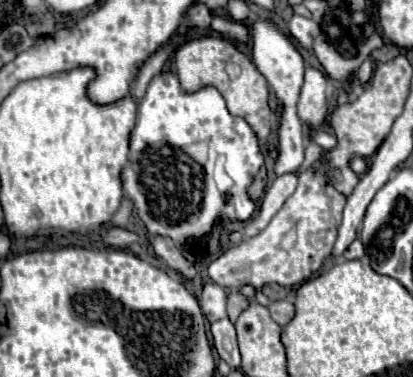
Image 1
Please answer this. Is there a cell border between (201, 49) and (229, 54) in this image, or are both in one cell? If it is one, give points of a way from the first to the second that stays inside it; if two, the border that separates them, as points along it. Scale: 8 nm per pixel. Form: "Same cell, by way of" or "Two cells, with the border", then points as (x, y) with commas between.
Same cell, by way of (215, 54)

